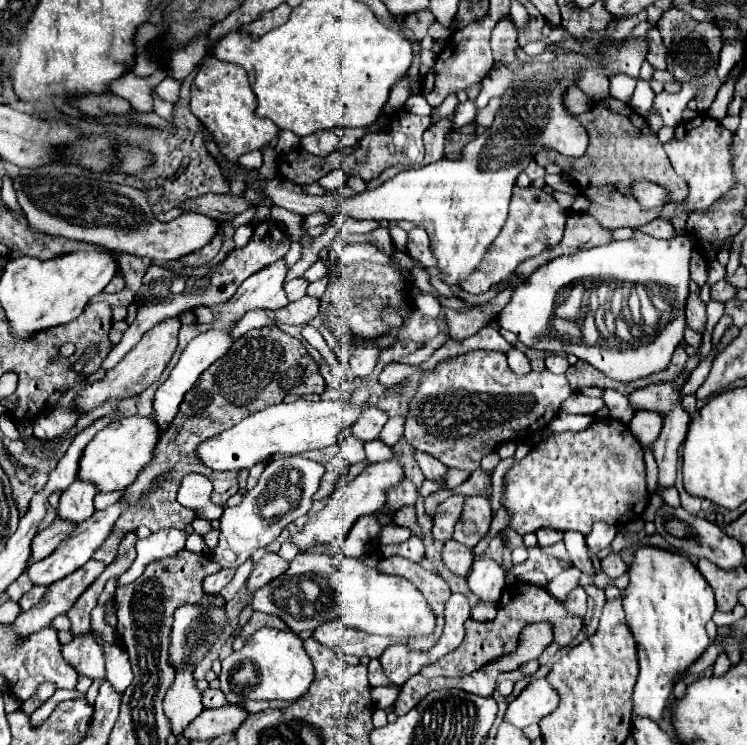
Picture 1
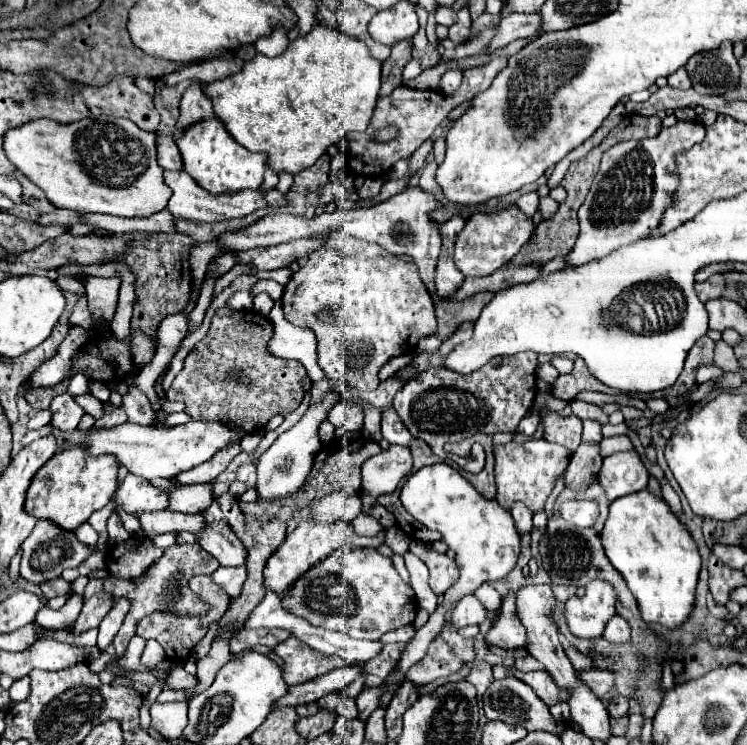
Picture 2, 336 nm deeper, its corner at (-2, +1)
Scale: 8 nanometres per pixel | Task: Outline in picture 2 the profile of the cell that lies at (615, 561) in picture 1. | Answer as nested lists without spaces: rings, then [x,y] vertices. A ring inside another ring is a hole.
[[[594,579],[586,585],[582,597],[566,601],[566,619],[574,635],[592,639],[604,633],[606,621],[616,613],[616,591],[604,579]]]

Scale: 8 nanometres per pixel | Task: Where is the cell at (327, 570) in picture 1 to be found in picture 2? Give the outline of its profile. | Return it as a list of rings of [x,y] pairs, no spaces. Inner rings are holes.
[[[376,549],[332,551],[326,559],[318,561],[302,577],[298,577],[294,585],[282,595],[280,601],[288,613],[304,617],[314,627],[322,627],[322,629],[344,633],[354,639],[370,639],[370,641],[378,641],[384,633],[410,625],[416,611],[416,599],[412,587],[400,579],[398,571],[392,565],[392,559],[380,555]]]

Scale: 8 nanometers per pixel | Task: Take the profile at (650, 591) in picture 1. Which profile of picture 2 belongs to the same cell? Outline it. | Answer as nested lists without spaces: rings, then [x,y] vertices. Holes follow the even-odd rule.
[[[648,491],[616,499],[602,529],[602,545],[606,557],[636,597],[644,623],[678,629],[690,619],[696,601],[700,555],[688,529],[676,519],[664,499]]]

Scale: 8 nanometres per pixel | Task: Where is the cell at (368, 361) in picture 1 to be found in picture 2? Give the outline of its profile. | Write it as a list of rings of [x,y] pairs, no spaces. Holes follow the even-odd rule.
[[[332,233],[326,239],[326,247],[310,253],[308,263],[292,275],[288,285],[284,287],[282,297],[284,317],[296,327],[308,327],[314,331],[318,339],[318,365],[324,369],[328,379],[346,381],[356,391],[374,391],[380,383],[378,371],[392,357],[410,353],[414,347],[410,337],[416,329],[416,343],[422,337],[428,337],[436,329],[434,317],[434,301],[426,285],[422,283],[416,265],[402,263],[394,255],[384,249],[378,249],[374,243],[358,241],[354,237],[346,237],[344,233]],[[322,307],[332,307],[336,311],[334,323],[320,323],[316,313]]]

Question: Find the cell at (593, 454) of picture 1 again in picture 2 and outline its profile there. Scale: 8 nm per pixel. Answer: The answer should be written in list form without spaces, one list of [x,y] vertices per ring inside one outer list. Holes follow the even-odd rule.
[[[546,439],[540,441],[526,441],[526,443],[506,443],[506,445],[496,445],[494,447],[494,457],[496,457],[496,501],[510,511],[514,503],[524,503],[532,513],[544,509],[544,503],[548,495],[552,493],[556,481],[562,477],[566,471],[572,453],[556,443],[550,443]]]

